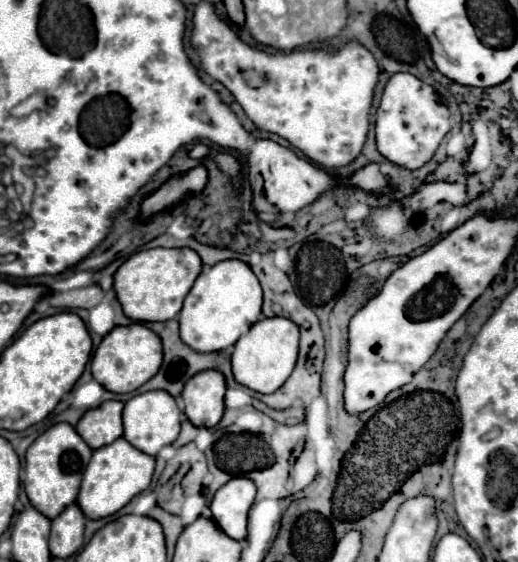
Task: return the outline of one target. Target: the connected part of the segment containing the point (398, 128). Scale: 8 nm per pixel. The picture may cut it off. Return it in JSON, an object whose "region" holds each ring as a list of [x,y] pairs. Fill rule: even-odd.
{"region":[[[397,73],[387,81],[375,123],[377,149],[383,157],[407,169],[419,169],[433,157],[449,129],[449,109],[437,101],[437,93],[431,85],[411,73]]]}

